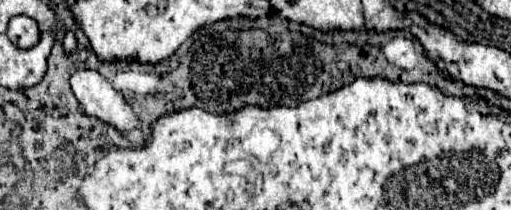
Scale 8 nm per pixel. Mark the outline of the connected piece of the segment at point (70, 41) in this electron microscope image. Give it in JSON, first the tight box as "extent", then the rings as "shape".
{"extent":[61,30,77,54],"shape":[[[65,30],[65,36],[63,36],[63,42],[61,42],[65,54],[75,54],[77,52],[77,36],[73,30]]]}

